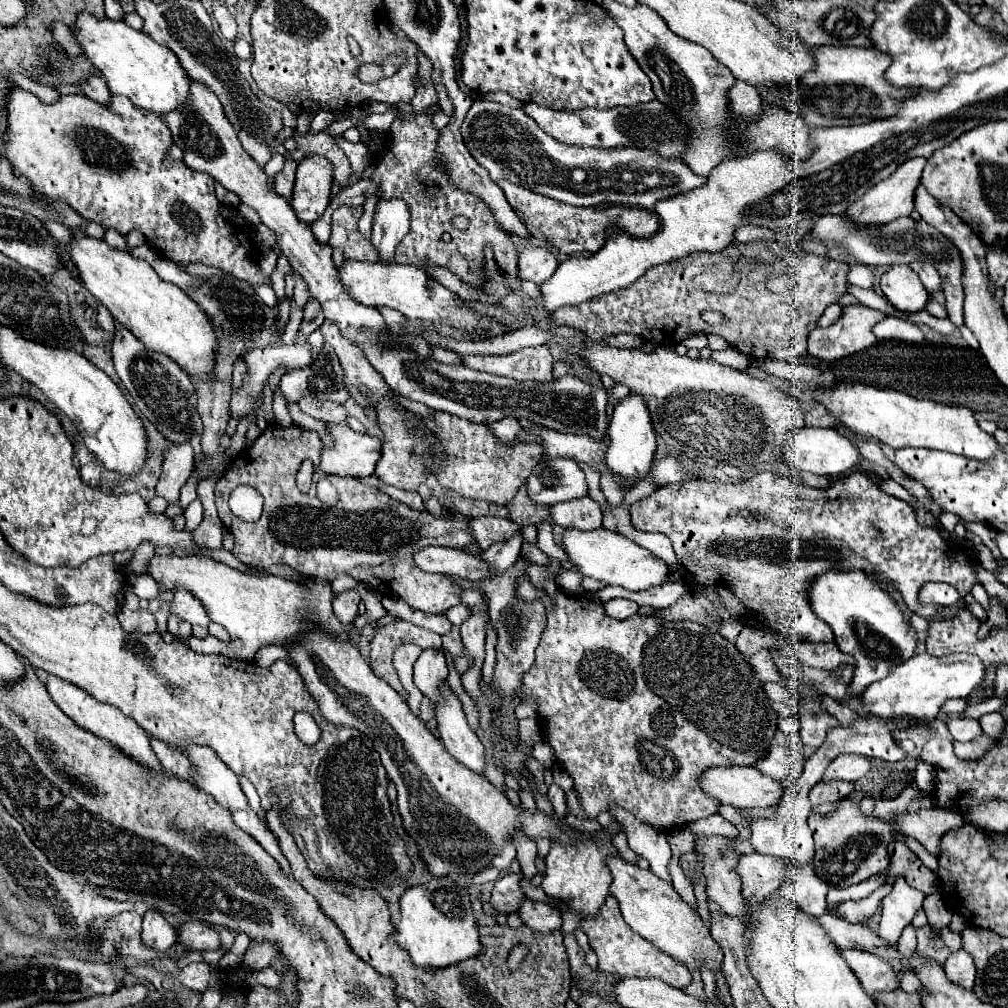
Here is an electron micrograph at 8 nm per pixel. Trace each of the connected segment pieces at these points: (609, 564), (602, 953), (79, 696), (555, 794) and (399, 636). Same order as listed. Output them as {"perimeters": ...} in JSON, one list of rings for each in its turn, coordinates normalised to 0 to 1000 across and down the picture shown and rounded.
{"perimeters":[[[[567,523],[560,525],[558,545],[579,572],[587,572],[591,576],[597,576],[599,580],[613,580],[623,586],[637,586],[647,580],[657,580],[663,576],[663,561],[657,555],[649,553],[645,547],[637,545],[629,537],[605,529],[601,525],[591,527],[573,527]]],[[[603,890],[595,908],[589,914],[581,914],[577,924],[583,928],[585,939],[591,943],[593,947],[593,961],[599,965],[609,965],[613,969],[651,969],[657,971],[659,975],[667,977],[667,979],[681,979],[687,971],[683,959],[679,959],[675,953],[667,951],[665,947],[661,947],[659,943],[651,941],[647,936],[643,936],[641,932],[637,932],[633,926],[629,926],[621,914],[615,908],[613,902],[613,894]]],[[[46,670],[46,672],[44,672],[44,680],[46,680],[50,691],[54,693],[54,697],[56,697],[73,717],[77,717],[79,721],[91,725],[93,729],[97,729],[97,731],[101,731],[101,733],[113,737],[117,743],[121,743],[125,749],[129,749],[131,753],[139,755],[141,759],[145,759],[145,761],[149,761],[149,763],[161,763],[159,757],[157,757],[157,753],[153,751],[153,747],[151,747],[151,743],[149,743],[147,727],[143,727],[141,721],[139,721],[137,717],[133,717],[133,713],[125,711],[119,703],[95,695],[89,688],[85,688],[85,686],[81,686],[79,682],[67,678],[67,676],[60,674],[60,672],[54,672],[54,670]]],[[[546,779],[546,783],[544,783],[544,793],[546,793],[546,797],[548,797],[548,801],[550,801],[550,807],[552,809],[562,809],[562,789],[560,789],[560,785],[556,783],[556,781],[552,781],[552,779]]],[[[393,616],[389,620],[383,620],[373,628],[373,632],[367,640],[369,646],[367,646],[365,660],[367,660],[367,664],[371,666],[373,672],[381,674],[385,680],[395,684],[395,688],[405,691],[405,686],[399,682],[399,678],[395,674],[395,668],[389,660],[393,642],[401,640],[401,638],[411,638],[417,644],[427,642],[427,644],[438,646],[438,636],[437,636],[437,630],[427,628],[423,624],[415,624],[413,620],[405,620],[401,616]]]]}

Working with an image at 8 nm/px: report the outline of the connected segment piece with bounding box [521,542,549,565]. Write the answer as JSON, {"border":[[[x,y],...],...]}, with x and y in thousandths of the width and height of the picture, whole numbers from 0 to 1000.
{"border":[[[519,538],[517,543],[517,550],[525,554],[528,558],[536,561],[542,561],[545,558],[545,554],[528,540]]]}

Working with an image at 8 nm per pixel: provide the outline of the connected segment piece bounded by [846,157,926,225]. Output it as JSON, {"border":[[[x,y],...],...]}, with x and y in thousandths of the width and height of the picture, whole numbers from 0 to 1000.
{"border":[[[907,156],[907,158],[899,160],[899,162],[895,162],[879,180],[867,184],[851,199],[847,199],[847,203],[843,203],[843,207],[839,209],[839,213],[845,215],[853,223],[883,221],[889,215],[903,213],[907,209],[907,191],[909,191],[909,188],[913,184],[913,174],[915,174],[917,164],[919,164],[917,156]]]}

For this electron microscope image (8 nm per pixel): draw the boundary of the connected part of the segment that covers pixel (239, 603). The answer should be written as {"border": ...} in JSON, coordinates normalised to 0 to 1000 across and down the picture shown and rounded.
{"border":[[[153,551],[143,570],[151,572],[157,580],[161,580],[165,586],[177,586],[185,584],[196,596],[200,596],[204,610],[210,618],[220,620],[230,640],[222,640],[212,632],[206,634],[188,634],[188,644],[200,650],[208,648],[220,648],[230,654],[248,656],[252,654],[252,648],[260,640],[288,640],[294,636],[294,632],[306,622],[306,620],[319,620],[323,626],[345,634],[347,632],[347,620],[339,620],[331,608],[329,608],[329,588],[325,582],[325,576],[319,574],[308,574],[306,580],[286,576],[274,570],[244,570],[234,564],[228,564],[222,559],[188,551],[188,553],[177,553],[177,551]]]}

